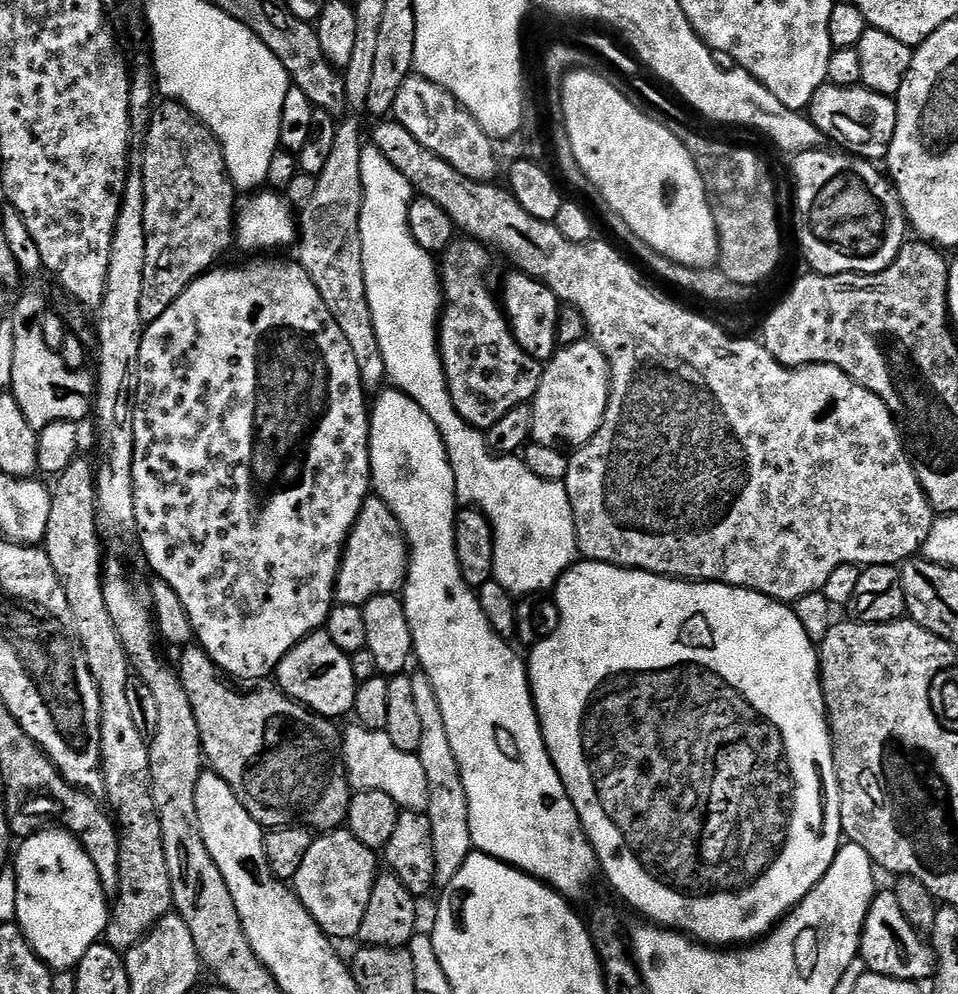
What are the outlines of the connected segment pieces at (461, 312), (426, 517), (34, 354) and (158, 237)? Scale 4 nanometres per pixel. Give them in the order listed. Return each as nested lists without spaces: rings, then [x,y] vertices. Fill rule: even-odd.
[[[457,238],[438,264],[442,289],[440,357],[450,398],[464,421],[481,430],[492,428],[510,410],[531,402],[544,373],[541,361],[530,358],[518,346],[497,293],[495,296],[484,281],[492,259],[493,253],[485,245],[471,238]]]
[[[389,387],[387,390],[381,391],[375,397],[375,400],[370,408],[368,422],[370,426],[370,442],[368,445],[370,446],[370,466],[372,467],[372,488],[375,495],[379,496],[380,501],[392,511],[394,518],[398,518],[404,536],[408,540],[408,579],[404,582],[402,599],[406,610],[406,622],[410,622],[412,651],[418,664],[420,660],[419,671],[425,672],[429,682],[434,686],[438,706],[442,706],[442,722],[446,722],[446,735],[450,737],[450,750],[454,750],[458,754],[456,761],[458,762],[458,770],[462,774],[462,786],[466,786],[466,802],[470,810],[470,838],[472,839],[473,849],[484,852],[495,860],[501,860],[503,864],[510,864],[512,867],[520,869],[521,872],[528,873],[569,901],[576,902],[576,899],[591,886],[592,879],[598,876],[600,860],[596,856],[594,846],[588,840],[588,835],[584,832],[582,822],[574,810],[574,802],[570,802],[566,786],[562,786],[562,778],[544,745],[544,736],[540,732],[540,720],[536,716],[536,703],[532,701],[532,685],[528,682],[528,670],[525,661],[522,656],[520,660],[519,654],[508,645],[511,643],[493,630],[490,622],[486,622],[486,614],[482,614],[479,595],[464,581],[460,573],[458,554],[454,546],[458,511],[456,483],[454,482],[454,470],[450,466],[450,458],[446,454],[446,446],[442,442],[442,434],[438,434],[438,426],[434,426],[434,422],[430,422],[426,410],[422,410],[422,406],[418,406],[418,402],[414,402],[399,388]]]
[[[14,320],[14,374],[12,375],[12,396],[18,398],[26,422],[36,429],[45,428],[54,422],[74,420],[84,422],[94,412],[94,376],[91,371],[76,372],[69,366],[64,374],[50,374],[48,352],[42,344],[36,344],[36,336],[30,336],[30,320]]]
[[[164,102],[164,105],[162,104],[163,103],[153,111],[152,121],[148,123],[148,131],[143,133],[144,164],[141,163],[139,165],[140,173],[144,179],[144,225],[146,226],[146,270],[142,278],[142,302],[140,303],[140,313],[142,314],[145,325],[152,324],[158,318],[162,318],[162,314],[166,314],[166,310],[170,310],[172,303],[174,303],[198,277],[203,276],[205,272],[209,271],[209,269],[219,261],[216,259],[218,259],[228,247],[230,249],[233,247],[236,213],[238,211],[238,193],[236,187],[232,184],[232,179],[226,166],[226,158],[222,154],[222,146],[218,142],[216,135],[214,135],[185,104],[177,104],[175,102]]]

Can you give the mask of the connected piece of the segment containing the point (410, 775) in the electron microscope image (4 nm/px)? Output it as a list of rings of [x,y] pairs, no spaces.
[[[353,723],[353,728],[345,727],[344,765],[348,771],[349,785],[356,792],[378,790],[382,794],[390,794],[394,802],[406,812],[423,812],[427,809],[430,798],[430,786],[426,782],[426,770],[422,770],[422,762],[415,752],[403,752],[390,742],[388,733],[364,728],[360,723]]]

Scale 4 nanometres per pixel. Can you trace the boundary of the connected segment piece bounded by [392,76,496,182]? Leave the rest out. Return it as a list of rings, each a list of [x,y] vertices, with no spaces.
[[[409,76],[396,96],[392,114],[395,123],[410,130],[410,134],[414,134],[414,138],[418,138],[426,150],[434,150],[438,158],[450,162],[458,174],[485,182],[493,179],[492,175],[496,172],[493,137],[484,133],[482,126],[478,126],[475,118],[446,89],[424,77]]]

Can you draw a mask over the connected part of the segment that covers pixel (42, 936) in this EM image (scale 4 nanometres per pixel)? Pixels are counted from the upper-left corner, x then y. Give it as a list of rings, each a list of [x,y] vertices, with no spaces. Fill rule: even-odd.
[[[49,826],[41,828],[33,836],[25,836],[19,841],[20,849],[14,852],[14,871],[16,874],[16,885],[18,886],[18,902],[16,903],[15,923],[20,925],[22,934],[30,942],[30,946],[38,954],[38,958],[43,964],[48,965],[53,970],[72,970],[79,964],[80,960],[86,954],[86,950],[90,950],[92,944],[97,943],[105,935],[108,927],[108,917],[110,915],[110,896],[105,892],[102,882],[98,878],[98,870],[94,866],[94,862],[90,858],[90,854],[86,854],[86,850],[71,832],[59,827]]]

